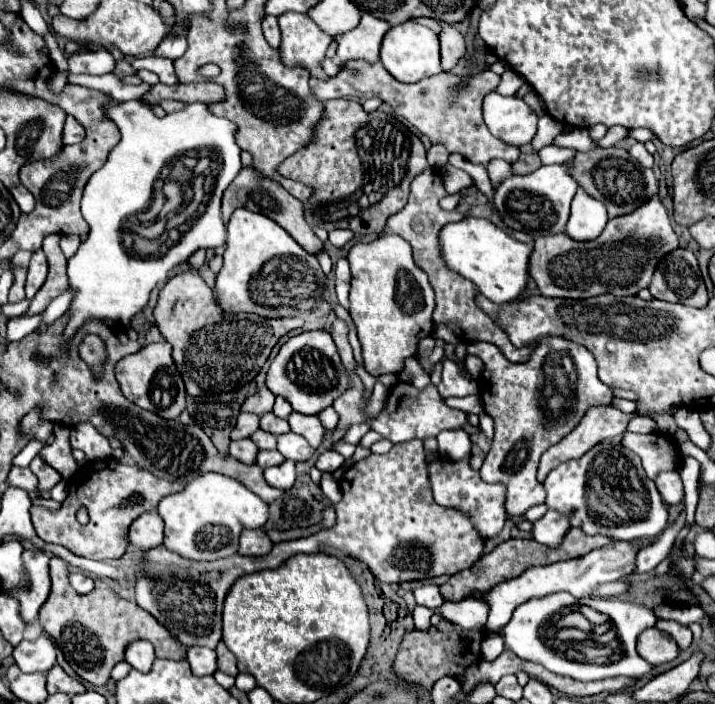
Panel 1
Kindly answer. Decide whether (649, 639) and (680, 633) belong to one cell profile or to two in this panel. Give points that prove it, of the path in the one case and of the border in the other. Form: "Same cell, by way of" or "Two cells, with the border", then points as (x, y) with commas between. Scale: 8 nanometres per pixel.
Two cells, with the border (655, 626), (662, 632), (668, 633), (675, 640), (675, 643), (677, 643), (678, 648), (680, 650)

